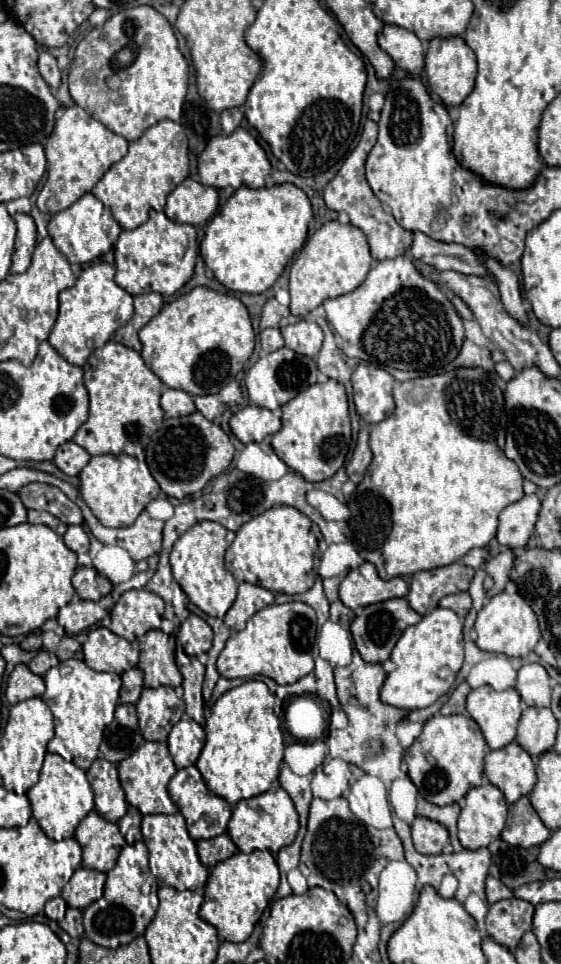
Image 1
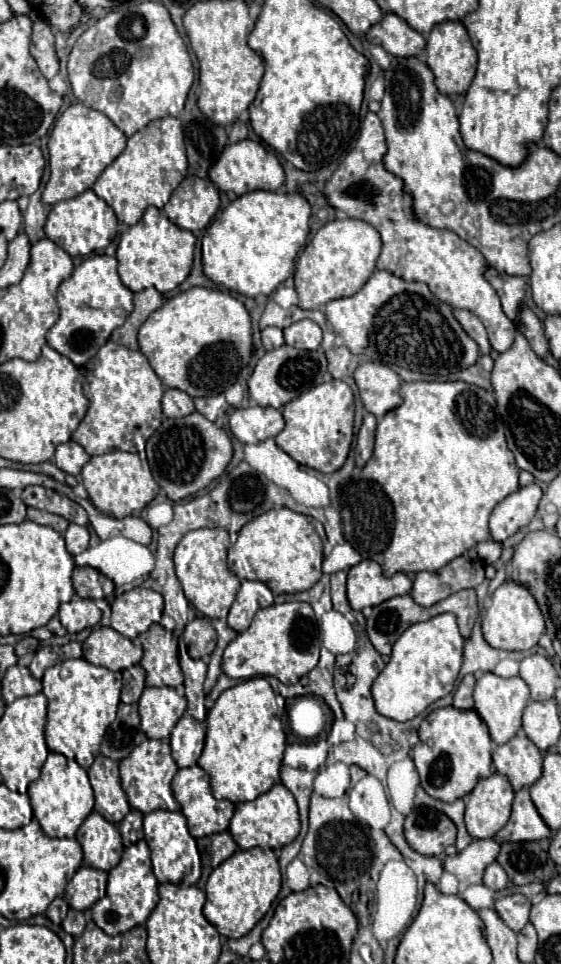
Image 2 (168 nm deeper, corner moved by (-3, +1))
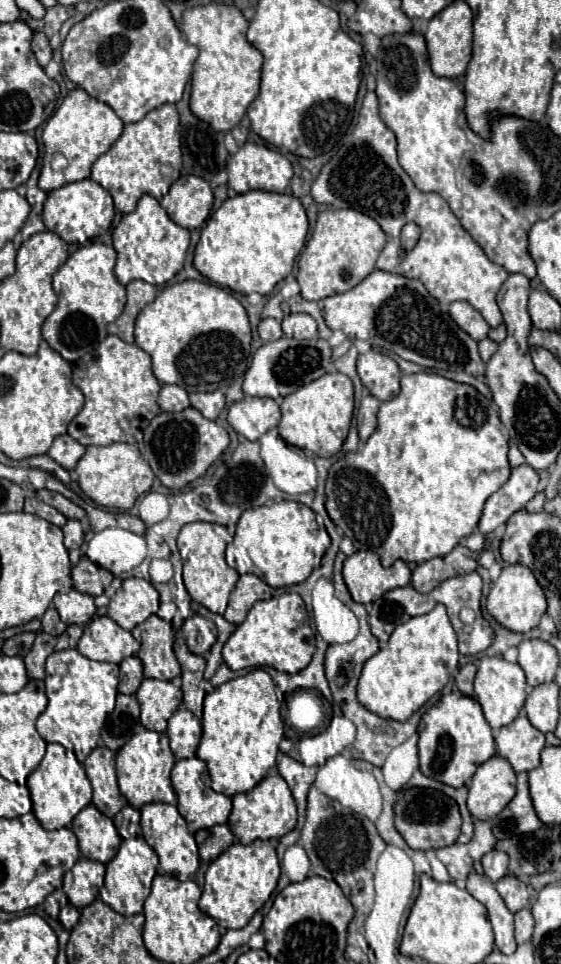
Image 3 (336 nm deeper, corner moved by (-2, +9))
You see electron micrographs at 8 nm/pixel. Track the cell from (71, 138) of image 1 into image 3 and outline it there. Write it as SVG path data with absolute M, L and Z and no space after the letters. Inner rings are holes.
M81 88L73 90L49 117L45 128L43 128L45 162L43 162L43 170L39 176L39 188L45 192L51 192L51 190L57 190L65 184L89 178L93 162L117 142L121 132L123 132L123 122L107 104L95 100L93 96L89 96ZM57 152L61 152L69 162L65 170L51 168L51 156Z

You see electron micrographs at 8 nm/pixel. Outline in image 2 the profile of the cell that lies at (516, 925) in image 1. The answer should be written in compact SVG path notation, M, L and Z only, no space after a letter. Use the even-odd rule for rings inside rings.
M508 894L508 896L500 896L494 902L494 908L498 912L498 916L514 930L520 932L524 928L524 924L528 922L528 914L530 914L530 900L524 894Z

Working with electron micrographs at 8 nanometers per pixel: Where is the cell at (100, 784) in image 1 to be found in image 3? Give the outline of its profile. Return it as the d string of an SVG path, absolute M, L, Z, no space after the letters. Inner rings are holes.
M99 746L83 762L87 778L93 786L93 804L109 818L113 818L123 806L127 806L125 796L119 792L115 778L115 752Z

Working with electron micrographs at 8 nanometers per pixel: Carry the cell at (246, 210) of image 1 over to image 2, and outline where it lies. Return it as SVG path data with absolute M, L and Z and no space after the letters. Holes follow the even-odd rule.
M254 190L244 196L238 196L234 202L226 206L226 210L212 220L208 226L208 234L202 238L202 266L208 280L218 286L224 286L242 296L254 298L258 294L270 296L278 284L282 284L288 276L294 274L294 260L298 252L304 248L308 238L308 220L310 220L310 204L300 194L278 194Z

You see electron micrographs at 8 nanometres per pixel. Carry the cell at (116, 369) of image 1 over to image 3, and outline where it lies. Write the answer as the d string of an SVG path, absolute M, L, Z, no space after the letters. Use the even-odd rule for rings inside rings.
M107 336L95 354L85 354L81 360L73 362L73 384L85 394L85 406L69 424L69 436L83 446L107 446L115 442L140 444L143 442L143 430L161 412L157 404L161 384L151 370L151 356L137 344L123 342L119 336Z

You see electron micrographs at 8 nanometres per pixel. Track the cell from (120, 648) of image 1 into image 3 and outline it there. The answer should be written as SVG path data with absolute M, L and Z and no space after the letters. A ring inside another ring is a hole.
M101 616L93 618L85 626L77 650L91 660L119 664L127 656L139 652L139 642L133 638L129 630L123 630L109 616Z

